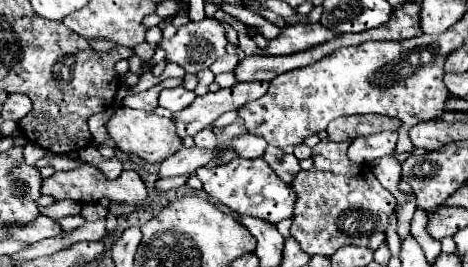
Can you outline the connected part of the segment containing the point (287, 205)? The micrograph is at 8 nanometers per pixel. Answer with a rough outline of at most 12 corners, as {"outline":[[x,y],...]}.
{"outline":[[234,158],[196,176],[208,196],[270,224],[296,194],[264,158]]}

